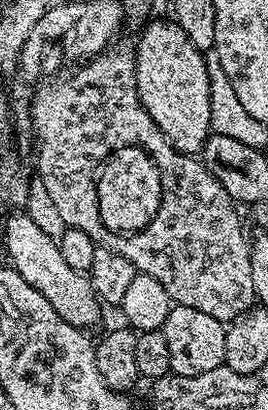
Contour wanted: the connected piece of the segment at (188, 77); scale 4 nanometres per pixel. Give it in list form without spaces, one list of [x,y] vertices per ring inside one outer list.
[[[175,19],[168,21],[149,20],[139,30],[140,38],[134,41],[136,51],[136,90],[138,99],[142,99],[142,107],[158,123],[158,127],[166,135],[166,139],[179,153],[196,155],[203,150],[206,139],[212,133],[210,123],[210,75],[206,75],[204,53],[186,39],[186,31],[178,27]]]

